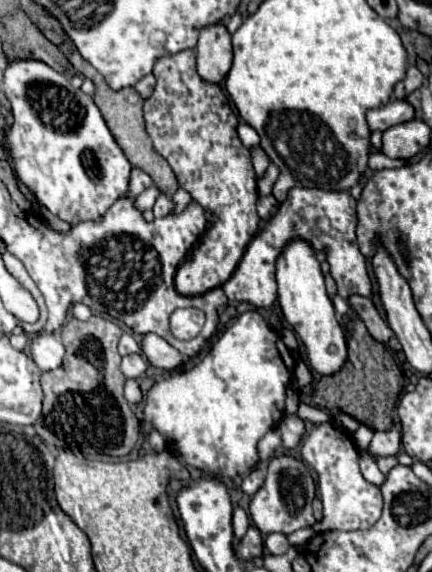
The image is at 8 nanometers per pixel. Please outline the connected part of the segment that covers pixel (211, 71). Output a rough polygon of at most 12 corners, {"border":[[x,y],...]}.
{"border":[[222,22],[202,28],[198,74],[220,82],[232,66],[230,32]]}

